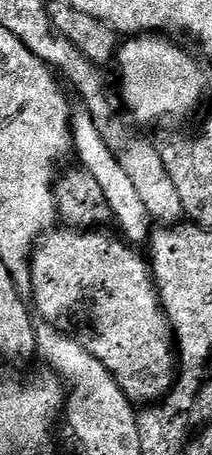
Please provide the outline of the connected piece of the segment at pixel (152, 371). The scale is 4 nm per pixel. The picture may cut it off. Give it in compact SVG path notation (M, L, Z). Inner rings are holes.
M57 226L57 227L54 227L52 230L44 233L41 239L37 241L33 249L31 263L29 265L29 282L31 285L31 297L33 296L33 300L34 300L34 301L32 300L32 303L35 305L35 308L36 308L35 303L37 303L38 310L41 311L43 315L45 315L44 319L48 321L48 323L54 326L66 326L65 324L73 324L76 322L77 316L81 316L82 326L85 328L89 328L89 340L87 339L87 346L89 350L93 354L95 354L95 356L99 358L99 360L103 362L105 366L107 366L110 374L112 374L112 376L114 376L114 378L117 380L117 385L119 385L119 387L123 390L123 392L127 394L127 398L131 401L132 404L134 404L134 406L148 406L148 405L155 404L164 400L165 395L167 395L167 393L173 389L174 380L177 379L177 365L179 361L178 361L177 354L175 351L175 337L173 335L173 327L171 327L171 325L169 324L169 319L167 318L167 314L165 313L165 311L163 310L163 306L161 305L161 296L157 292L157 282L156 280L153 279L153 270L148 259L146 259L146 257L142 255L142 253L140 256L140 254L137 253L140 251L138 251L138 249L134 247L134 245L122 239L120 235L115 234L115 236L112 236L111 233L105 232L105 231L109 231L109 230L78 230L75 228L68 228L66 226Z

